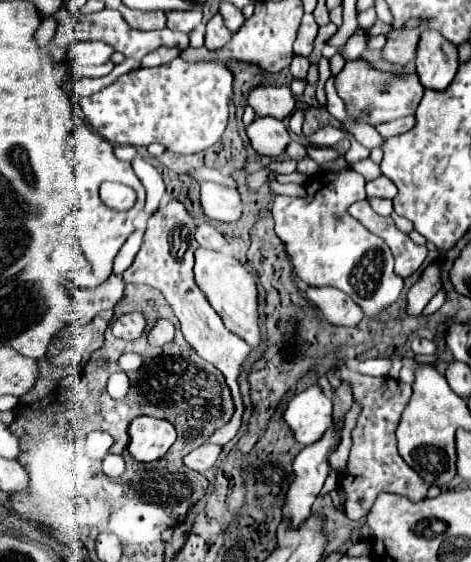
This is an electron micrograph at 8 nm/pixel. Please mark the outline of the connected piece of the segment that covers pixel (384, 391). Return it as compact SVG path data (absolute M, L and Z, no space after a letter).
M340 365L342 379L350 381L354 387L354 397L362 403L362 413L358 417L358 423L352 431L352 449L350 449L350 459L348 467L344 469L340 477L340 487L346 491L348 501L346 501L346 515L350 519L364 519L376 497L380 493L394 493L410 499L412 503L422 501L428 491L428 483L422 483L420 475L410 469L404 459L396 451L396 425L400 423L402 411L406 409L412 387L392 379L392 377L368 377L368 375L358 375L354 373L348 365Z

